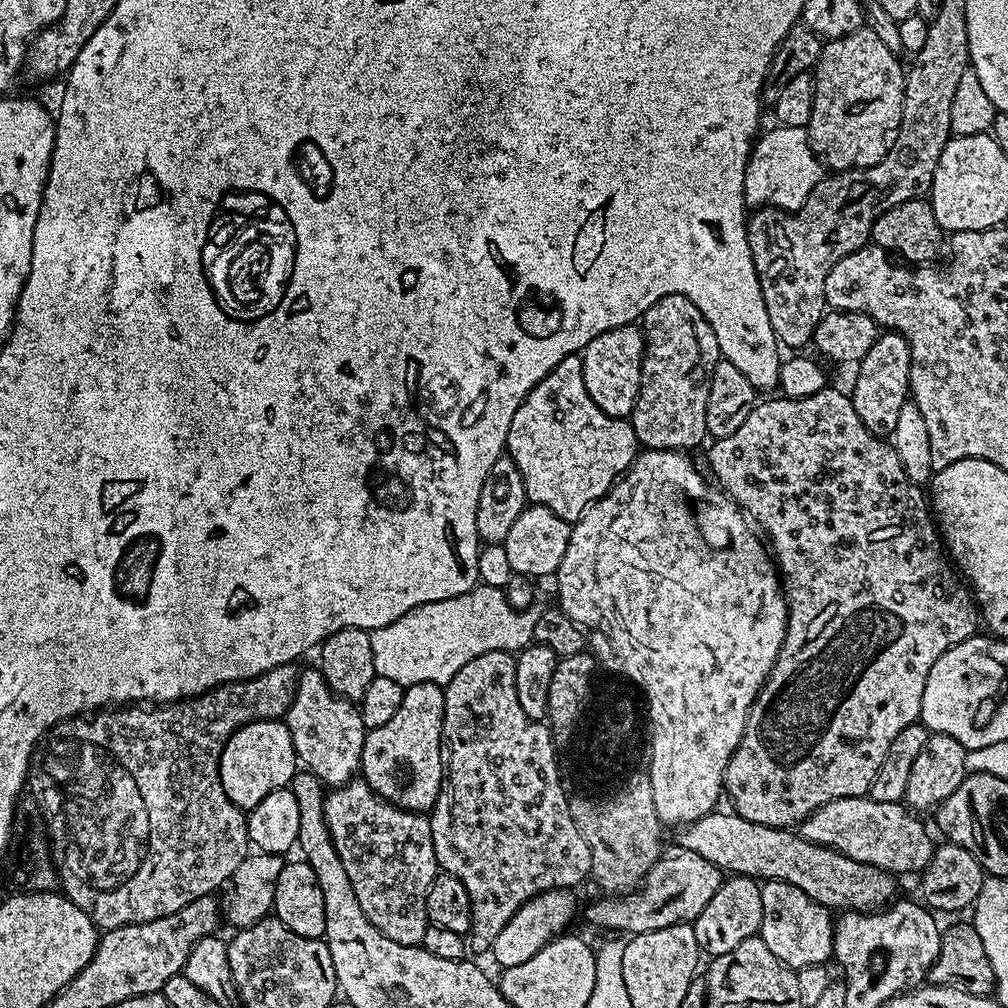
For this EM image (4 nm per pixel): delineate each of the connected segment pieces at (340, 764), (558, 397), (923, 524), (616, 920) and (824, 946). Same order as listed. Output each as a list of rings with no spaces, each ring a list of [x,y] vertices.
[[[312,666],[300,672],[286,723],[292,735],[297,761],[307,771],[313,772],[321,784],[334,789],[357,779],[366,735],[360,709],[353,701],[330,690],[319,667]]]
[[[583,355],[567,356],[530,390],[510,422],[507,455],[512,457],[518,470],[522,470],[522,482],[526,482],[529,505],[541,504],[546,510],[554,510],[558,518],[575,522],[584,511],[611,490],[612,485],[627,472],[638,455],[638,441],[632,429],[631,419],[606,414],[596,405],[586,390]]]
[[[825,386],[818,394],[810,394],[810,398],[779,399],[761,399],[756,408],[750,410],[746,422],[734,430],[734,434],[715,441],[708,452],[707,471],[710,476],[712,471],[711,479],[740,505],[758,528],[760,523],[759,531],[770,545],[782,581],[784,599],[788,602],[788,625],[782,650],[770,670],[768,681],[760,687],[760,693],[750,706],[740,745],[726,766],[724,792],[727,799],[728,796],[732,799],[731,807],[736,815],[762,826],[792,830],[819,808],[826,806],[826,802],[868,795],[874,774],[878,774],[878,766],[882,766],[890,750],[890,742],[894,742],[895,736],[901,730],[906,730],[906,726],[920,719],[922,690],[926,690],[930,666],[934,666],[934,662],[938,662],[946,650],[977,635],[978,605],[969,585],[958,575],[953,561],[942,547],[942,537],[930,511],[925,489],[914,483],[906,470],[902,470],[902,458],[898,458],[891,443],[866,430],[862,418],[858,418],[858,410],[854,410],[851,395],[847,391],[839,392],[832,386]]]
[[[676,850],[673,856],[661,855],[660,860],[654,865],[639,885],[630,892],[623,894],[604,894],[596,900],[584,916],[592,924],[600,928],[609,928],[609,933],[635,934],[662,930],[662,926],[675,924],[692,924],[706,910],[706,902],[720,889],[722,873],[718,866],[706,862],[706,858],[699,857],[693,852]]]
[[[765,880],[760,884],[760,897],[762,898],[762,922],[758,935],[766,947],[774,953],[788,968],[799,970],[816,965],[827,965],[833,959],[832,954],[832,930],[834,916],[829,909],[822,907],[814,898],[802,894],[798,886],[790,886],[790,882],[778,882],[777,880]]]

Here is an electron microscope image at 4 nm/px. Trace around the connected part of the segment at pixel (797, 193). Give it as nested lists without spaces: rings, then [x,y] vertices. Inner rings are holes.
[[[780,125],[772,128],[768,132],[766,130],[753,145],[743,178],[745,205],[750,208],[769,206],[796,211],[805,204],[810,191],[823,179],[824,165],[813,153],[807,129]]]

